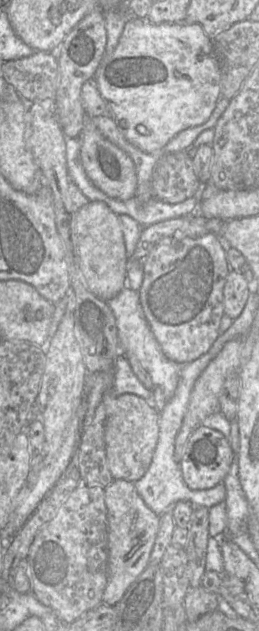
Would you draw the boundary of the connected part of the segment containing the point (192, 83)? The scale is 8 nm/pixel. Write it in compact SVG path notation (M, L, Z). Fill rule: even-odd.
M129 16L124 25L117 47L112 54L104 55L94 79L97 83L100 95L106 102L108 109L113 115L112 118L115 120L117 125L121 120L128 122L127 127L122 129L126 140L135 147L147 153L159 152L174 136L181 131L205 123L215 109L216 103L221 96L221 73L219 62L213 49L212 38L205 33L200 24L187 23L184 21L179 23L154 24L149 22L147 19Z

